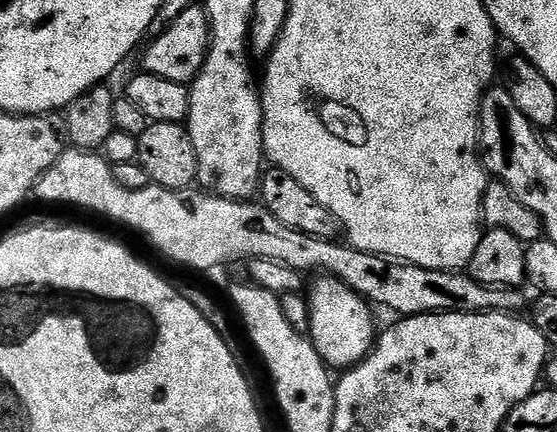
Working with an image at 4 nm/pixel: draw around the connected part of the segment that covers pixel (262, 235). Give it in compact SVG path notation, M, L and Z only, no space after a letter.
M66 149L61 152L61 156L41 177L39 177L35 186L35 195L38 195L41 199L46 199L49 203L70 203L73 207L86 207L89 211L94 211L97 215L106 215L109 219L114 219L117 223L122 223L125 227L130 227L133 231L138 231L147 242L153 247L158 247L163 254L169 259L174 259L177 263L182 263L185 267L194 267L197 271L209 271L212 267L221 267L224 263L229 263L232 259L245 259L244 261L252 261L255 259L270 259L271 261L279 261L283 265L287 265L291 269L300 271L302 273L308 273L308 271L317 271L313 273L320 273L325 277L332 277L338 279L343 285L347 285L355 292L356 295L361 296L362 299L368 301L370 304L376 305L378 308L386 307L389 311L394 311L394 316L404 317L406 315L431 315L434 311L508 311L510 313L516 312L517 308L517 294L516 290L507 287L485 287L481 283L475 282L468 273L458 273L455 271L432 271L431 269L423 269L419 265L411 265L410 263L403 263L395 259L387 259L384 255L372 255L366 251L360 251L354 247L350 247L348 242L340 241L336 238L324 239L323 237L315 237L314 235L308 235L307 233L299 233L295 229L291 229L287 225L283 225L281 221L275 221L275 217L271 217L271 213L264 205L257 201L242 201L240 199L227 199L223 195L215 195L212 193L206 193L201 189L186 189L183 191L172 191L166 187L154 187L152 185L144 187L143 189L123 189L123 185L119 185L113 179L113 168L100 154L92 151L78 151L76 149Z

